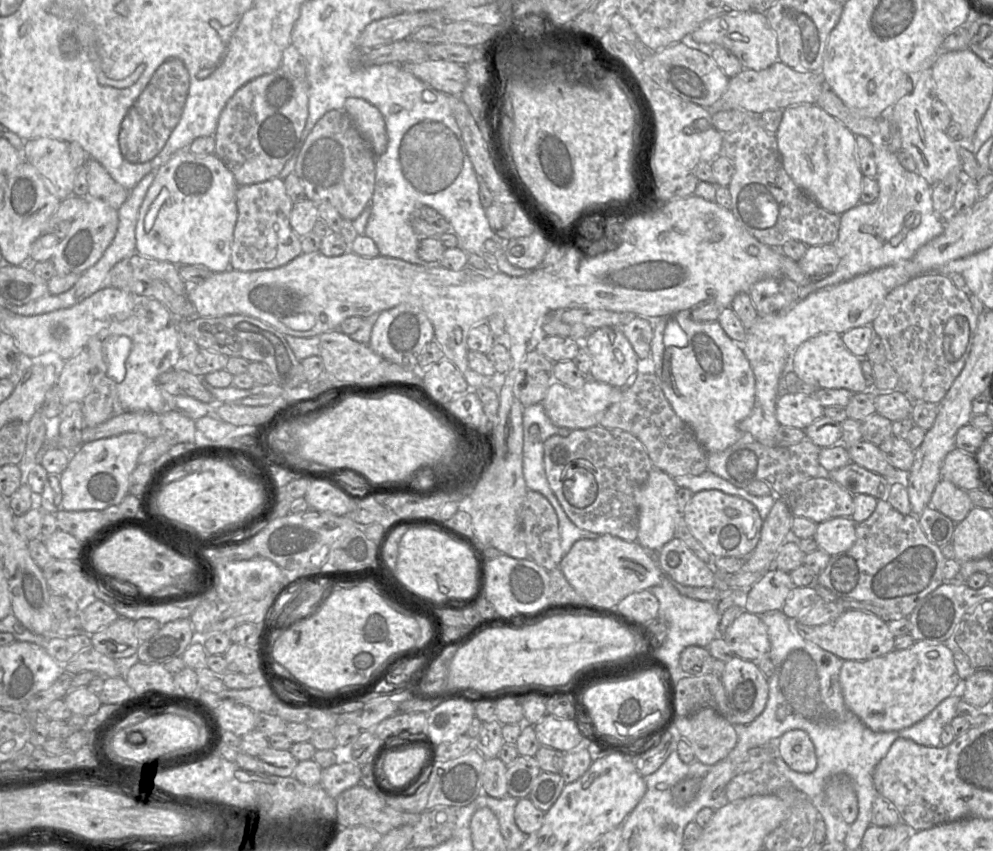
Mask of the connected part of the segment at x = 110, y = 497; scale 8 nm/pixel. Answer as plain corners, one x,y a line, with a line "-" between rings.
129,432
81,444
70,454
66,469
59,475
65,511
103,511
118,506
128,494
129,479
138,465
138,458
148,444
141,433

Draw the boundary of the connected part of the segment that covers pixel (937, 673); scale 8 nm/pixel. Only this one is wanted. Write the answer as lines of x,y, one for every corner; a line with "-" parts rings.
915,641
909,648
893,649
872,659
845,660
839,673
845,705
875,732
900,731
921,721
944,699
958,693
964,681
957,673
952,644
928,641

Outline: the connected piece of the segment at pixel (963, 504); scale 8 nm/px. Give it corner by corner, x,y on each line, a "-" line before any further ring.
945,479
937,483
929,505
955,523
962,521
973,507
968,491

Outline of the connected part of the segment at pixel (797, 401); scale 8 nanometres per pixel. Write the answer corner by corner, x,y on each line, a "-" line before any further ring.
784,393
776,401
776,419
782,426
805,430
824,416
824,408
811,395

